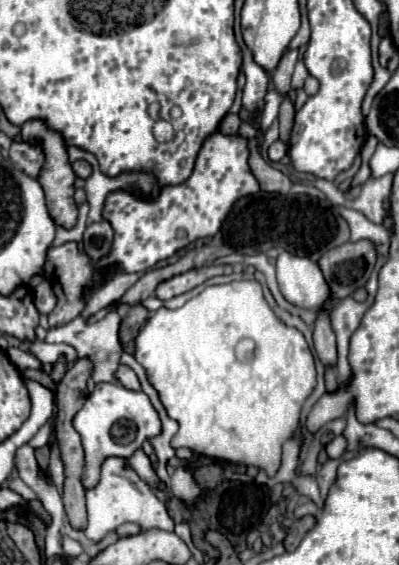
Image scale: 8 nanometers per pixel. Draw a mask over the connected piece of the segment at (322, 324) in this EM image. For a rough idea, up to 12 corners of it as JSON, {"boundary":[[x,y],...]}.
{"boundary":[[328,312],[314,324],[314,348],[324,366],[336,366],[336,336]]}

